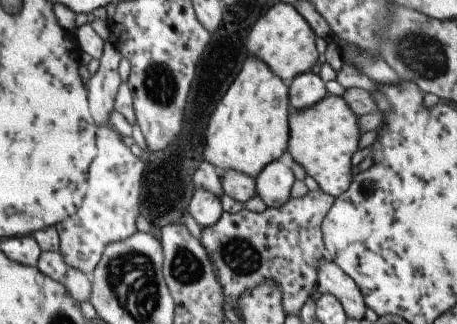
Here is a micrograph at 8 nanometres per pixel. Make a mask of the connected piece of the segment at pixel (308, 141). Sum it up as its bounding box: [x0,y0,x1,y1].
[285,94,359,197]

